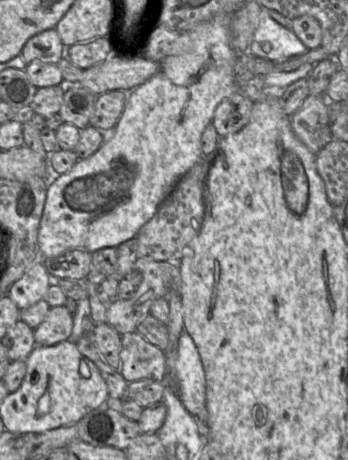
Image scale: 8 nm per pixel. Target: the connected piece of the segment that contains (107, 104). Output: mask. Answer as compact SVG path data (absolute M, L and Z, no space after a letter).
M113 90L98 95L89 125L105 134L110 133L124 110L127 95L128 93L122 90Z

